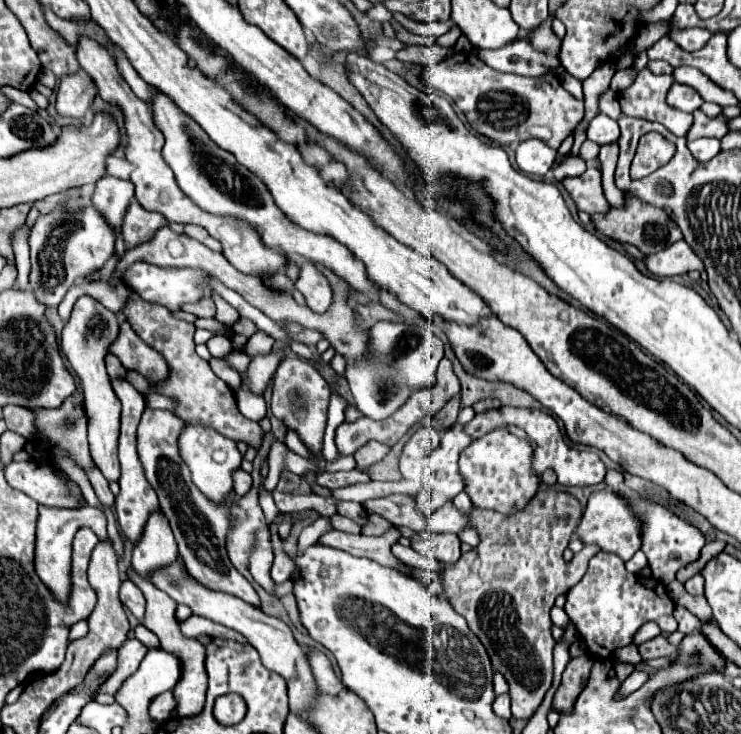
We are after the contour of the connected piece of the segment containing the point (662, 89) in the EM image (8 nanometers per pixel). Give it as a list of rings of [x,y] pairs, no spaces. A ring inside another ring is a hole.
[[[642,69],[634,83],[618,93],[622,113],[628,117],[658,121],[674,135],[684,137],[692,125],[692,115],[667,104],[666,96],[673,82],[672,75],[654,75],[650,69]]]

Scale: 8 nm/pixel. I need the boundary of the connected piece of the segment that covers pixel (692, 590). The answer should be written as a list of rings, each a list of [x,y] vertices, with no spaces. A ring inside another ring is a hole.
[[[694,575],[692,579],[686,581],[686,591],[690,595],[704,595],[704,577],[702,575]]]

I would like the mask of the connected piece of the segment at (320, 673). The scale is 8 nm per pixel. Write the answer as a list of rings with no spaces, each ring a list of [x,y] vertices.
[[[312,649],[312,653],[308,655],[308,661],[312,665],[312,673],[314,673],[314,677],[318,681],[318,687],[322,691],[334,695],[334,693],[340,693],[344,689],[344,683],[336,677],[336,673],[330,665],[330,659],[322,651]]]

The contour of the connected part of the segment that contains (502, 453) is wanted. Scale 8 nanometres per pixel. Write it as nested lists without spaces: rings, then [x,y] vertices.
[[[506,429],[486,433],[462,451],[458,465],[466,481],[464,491],[478,507],[498,509],[500,513],[512,513],[514,509],[522,509],[526,501],[538,491],[538,475],[530,473],[530,459],[530,439],[518,439]]]

